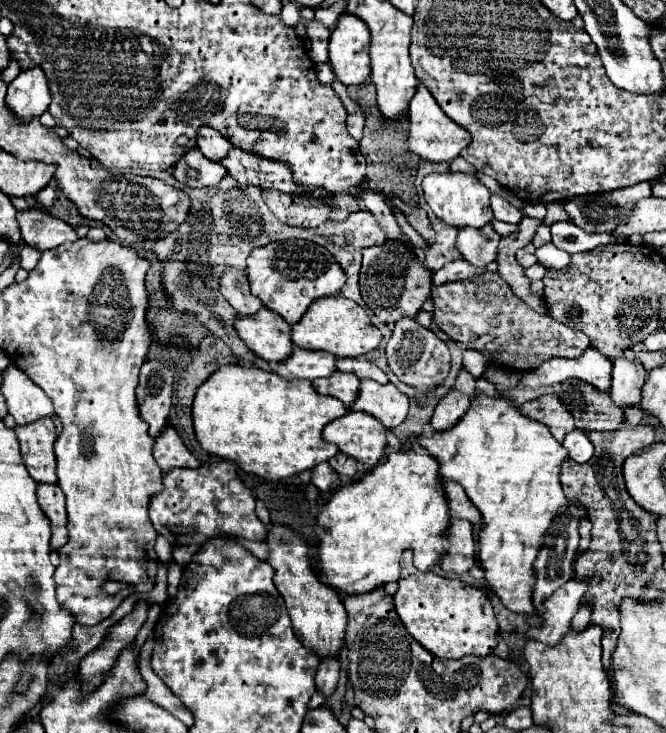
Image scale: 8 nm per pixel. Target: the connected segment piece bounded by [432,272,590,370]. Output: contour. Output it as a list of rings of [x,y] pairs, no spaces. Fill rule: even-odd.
[[[484,272],[476,280],[434,286],[432,300],[434,320],[452,340],[496,356],[498,364],[512,370],[534,370],[554,356],[578,358],[590,346],[590,338],[582,332],[556,322],[552,316],[542,316],[524,304],[498,272]]]

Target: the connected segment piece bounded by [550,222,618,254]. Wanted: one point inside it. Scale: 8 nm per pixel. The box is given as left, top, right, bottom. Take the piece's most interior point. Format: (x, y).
(567, 236)

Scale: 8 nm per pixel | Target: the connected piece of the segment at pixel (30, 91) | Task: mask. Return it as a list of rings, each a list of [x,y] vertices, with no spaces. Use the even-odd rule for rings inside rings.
[[[40,66],[22,70],[8,84],[6,104],[22,122],[46,112],[50,102],[52,102],[52,98],[50,98],[50,90],[48,90],[48,80]]]

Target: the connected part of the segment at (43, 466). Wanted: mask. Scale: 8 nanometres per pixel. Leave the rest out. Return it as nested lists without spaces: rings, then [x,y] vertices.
[[[52,418],[36,420],[34,424],[26,424],[26,428],[14,428],[24,466],[36,482],[56,482],[56,458],[54,458],[54,422]]]

